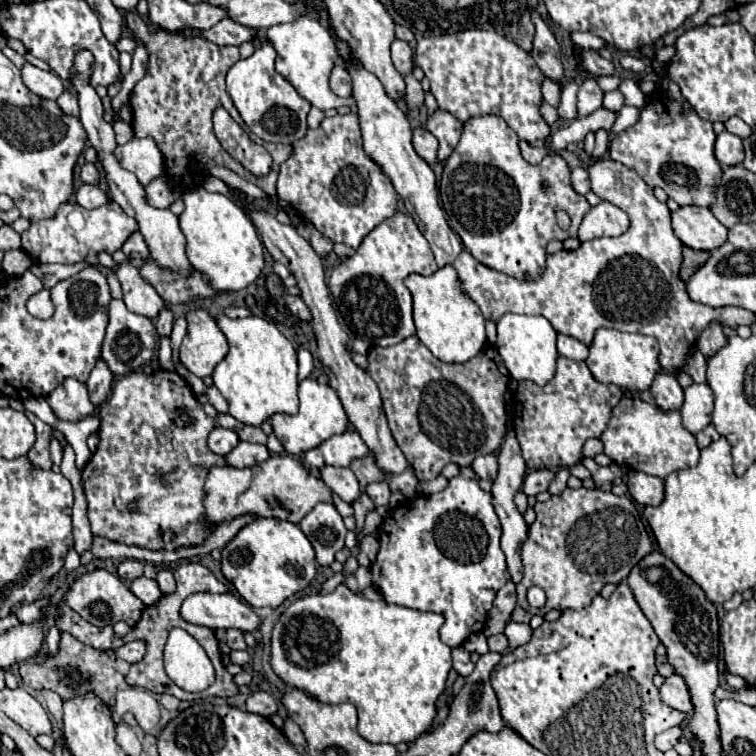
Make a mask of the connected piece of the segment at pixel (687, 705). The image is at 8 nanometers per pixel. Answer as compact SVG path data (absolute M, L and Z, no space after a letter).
M673 674L665 680L665 684L659 688L661 692L661 700L665 704L669 704L671 708L675 710L681 710L681 712L693 712L693 704L691 704L691 694L689 694L689 688L685 684L685 680L679 676L679 674Z

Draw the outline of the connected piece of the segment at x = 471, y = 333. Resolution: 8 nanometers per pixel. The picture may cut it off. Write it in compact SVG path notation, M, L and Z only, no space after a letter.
M451 264L439 268L431 276L409 274L405 286L413 296L413 320L419 340L443 362L467 362L485 346L485 318L479 306L463 292L461 280Z

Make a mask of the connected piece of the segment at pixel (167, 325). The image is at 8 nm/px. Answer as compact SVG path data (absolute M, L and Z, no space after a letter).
M163 306L163 310L159 312L159 316L157 316L157 322L155 322L155 328L157 328L157 334L159 336L169 336L171 334L171 328L173 328L173 312L171 312L171 308L167 308L167 306Z

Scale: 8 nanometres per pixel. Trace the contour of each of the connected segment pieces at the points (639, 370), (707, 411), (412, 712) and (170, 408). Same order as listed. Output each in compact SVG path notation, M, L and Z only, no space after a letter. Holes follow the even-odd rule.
M599 328L595 332L595 338L589 346L589 356L587 356L587 366L595 380L603 384L617 384L627 390L647 390L659 372L659 346L653 336L643 336L643 334L629 334L629 332L619 332L619 330L609 330L609 328Z
M691 384L689 388L685 388L685 402L679 412L683 416L683 426L691 434L697 434L705 426L709 426L713 414L711 388L707 384Z
M345 582L331 594L307 596L295 600L275 622L271 636L271 668L291 688L303 690L323 704L351 702L359 712L359 734L369 742L411 742L419 732L425 732L435 718L435 700L445 690L451 670L451 648L439 640L439 628L445 622L441 614L419 612L373 602L351 592Z
M157 370L153 374L131 372L115 382L111 398L99 408L99 416L101 442L95 456L91 456L83 468L83 488L93 536L147 550L177 550L203 544L217 528L215 524L207 524L207 516L203 516L203 480L209 468L215 464L227 466L227 462L225 458L215 456L207 446L207 436L215 428L215 422L203 412L189 384L177 372L169 370ZM177 410L187 410L193 422L189 426L177 426ZM131 500L139 500L135 512L129 508Z

